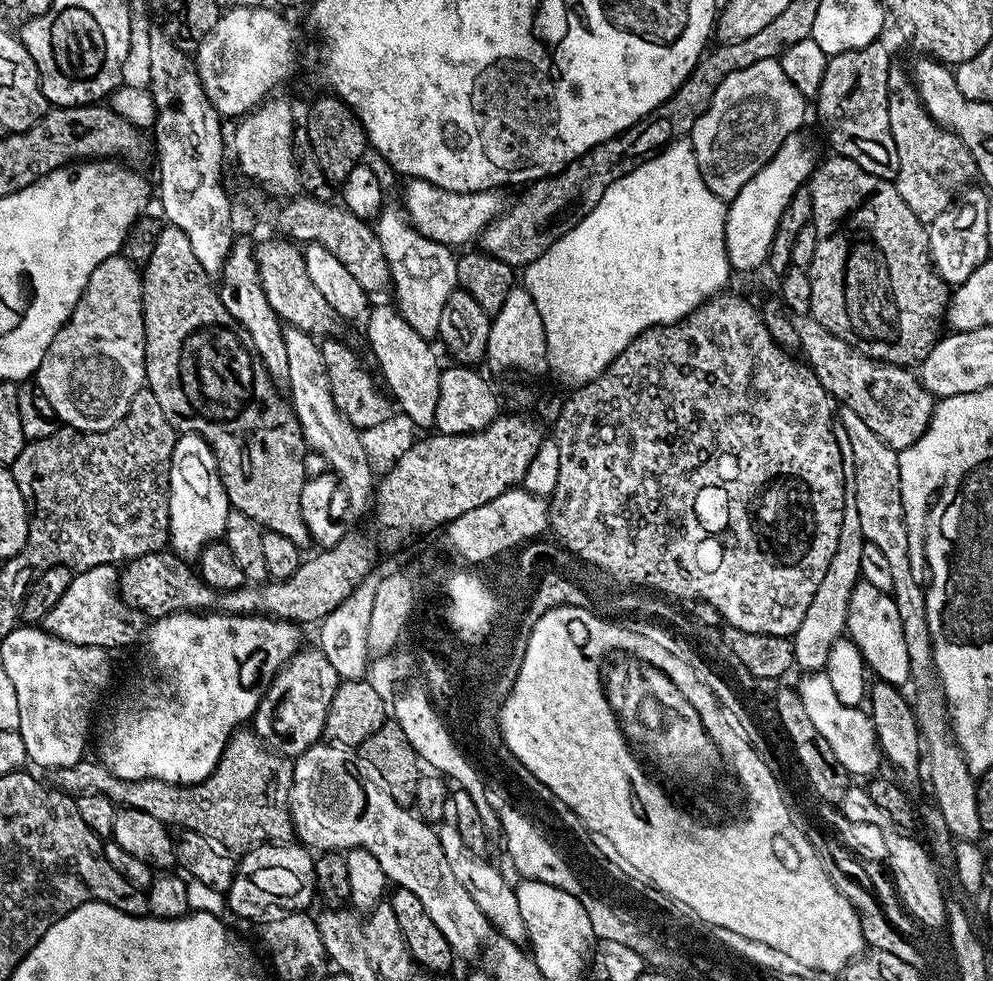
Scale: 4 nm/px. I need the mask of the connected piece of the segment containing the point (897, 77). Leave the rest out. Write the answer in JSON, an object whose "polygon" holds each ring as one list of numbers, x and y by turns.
{"polygon":[[894,62,888,71,886,83,890,134,894,134,894,146,898,146,898,170,894,183,898,194,902,194,902,202,906,202,910,210,914,210,918,219,930,222,953,203,957,189,967,185,971,176,977,175,976,163,961,140,953,132,936,123,924,109,920,93,910,79,907,67,903,68,900,62]]}

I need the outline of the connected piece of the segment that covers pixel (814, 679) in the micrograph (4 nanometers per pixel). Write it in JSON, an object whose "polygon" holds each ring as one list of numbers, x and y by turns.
{"polygon":[[823,670,809,672,801,677,800,684,795,685,795,690,802,698,802,706,806,706,806,714,810,714,810,722,814,722,818,734,826,738,838,762,846,766,849,777,875,777,879,773,876,771,880,768,880,762,882,764,882,753,879,744,876,743,876,731,872,725,871,715,863,707,846,706,846,702,841,702,838,694,834,694,834,686,830,686,827,672]]}

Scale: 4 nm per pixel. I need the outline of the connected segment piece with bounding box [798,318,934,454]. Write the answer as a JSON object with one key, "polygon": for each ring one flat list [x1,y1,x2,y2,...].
{"polygon":[[811,318,804,319,798,324,801,349,804,356,808,355,806,357,808,367,818,378,818,382,822,382,829,397,836,402,841,400,839,403,843,407,854,410,854,414,858,414,858,418,862,418,862,422,866,422,866,426,870,426,870,430,874,430,874,434,878,434,878,438,882,438,882,442,886,442,897,454,914,446,930,426,934,411,934,397,931,392,924,389,919,375,898,364,884,364,881,360,872,360,856,348,850,347,842,338,830,334,830,330,826,330,826,326,822,326,818,321]]}

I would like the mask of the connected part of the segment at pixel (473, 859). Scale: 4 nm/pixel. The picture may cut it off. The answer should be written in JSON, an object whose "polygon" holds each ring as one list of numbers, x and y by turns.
{"polygon":[[444,822,439,825,442,851,446,854,447,863,454,870,454,875,462,882,470,897,474,898,478,910,482,912,492,924,497,933,502,934,503,939,518,945,523,945,528,939,527,928,522,922,522,916,518,910,518,898,516,889,512,884,504,881,504,876,491,864,491,859,474,854,470,846,462,840,462,834,458,834,455,823]]}

